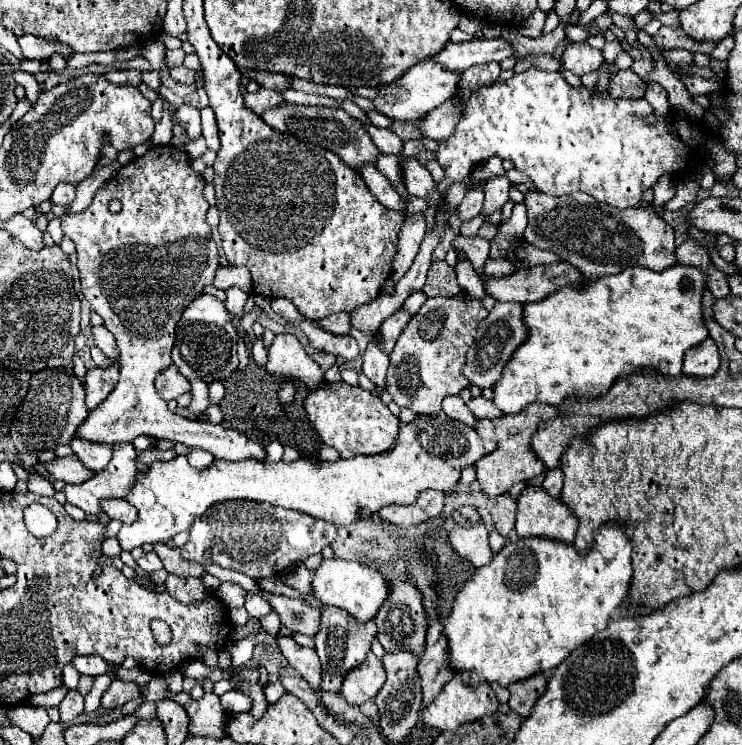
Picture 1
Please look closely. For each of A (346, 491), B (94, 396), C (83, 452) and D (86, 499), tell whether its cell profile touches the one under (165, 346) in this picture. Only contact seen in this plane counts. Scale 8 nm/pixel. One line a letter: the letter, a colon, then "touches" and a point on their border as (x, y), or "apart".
A: touches (241, 460)
B: touches (111, 392)
C: touches (92, 441)
D: touches (122, 441)

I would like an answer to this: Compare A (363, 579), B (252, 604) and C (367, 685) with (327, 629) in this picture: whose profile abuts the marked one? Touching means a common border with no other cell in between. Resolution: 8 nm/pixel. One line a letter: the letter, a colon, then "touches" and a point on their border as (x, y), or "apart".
A: touches (349, 613)
B: apart
C: touches (352, 669)

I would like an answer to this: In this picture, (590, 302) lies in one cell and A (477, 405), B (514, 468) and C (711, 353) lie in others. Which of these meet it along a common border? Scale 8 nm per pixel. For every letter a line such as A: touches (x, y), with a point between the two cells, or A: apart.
A: touches (498, 408)
B: touches (533, 403)
C: touches (687, 350)

